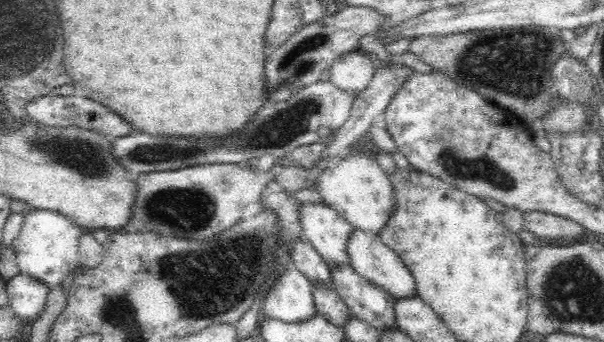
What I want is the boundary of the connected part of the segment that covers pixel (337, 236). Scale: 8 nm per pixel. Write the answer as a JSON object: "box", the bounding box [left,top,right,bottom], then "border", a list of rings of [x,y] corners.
{"box":[300,202,352,265],"border":[[[323,202],[300,203],[302,233],[329,265],[348,265],[346,241],[352,233],[351,226],[335,209]]]}

